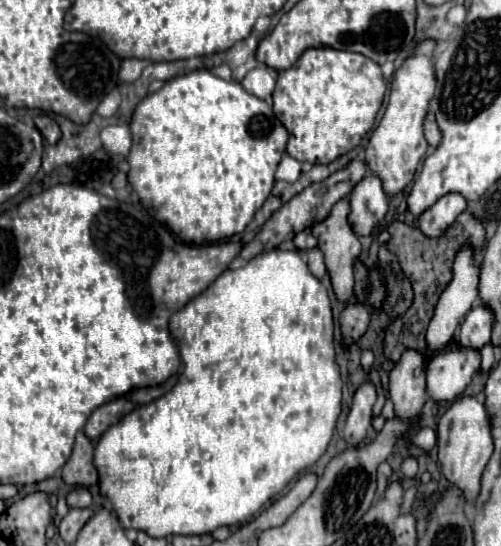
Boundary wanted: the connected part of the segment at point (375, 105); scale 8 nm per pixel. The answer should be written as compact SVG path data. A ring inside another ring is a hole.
M334 48L306 50L294 66L278 72L274 90L274 114L290 132L286 152L310 164L330 164L348 154L372 130L384 92L386 80L374 60Z

